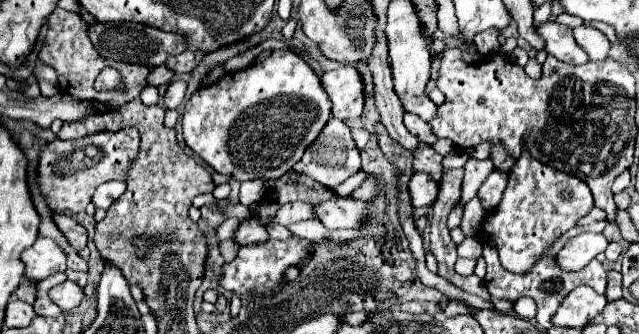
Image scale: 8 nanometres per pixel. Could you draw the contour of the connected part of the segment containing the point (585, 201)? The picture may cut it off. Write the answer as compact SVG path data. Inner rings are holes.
M522 153L521 159L515 163L515 177L509 177L499 207L485 217L483 231L485 239L497 245L501 265L507 271L527 273L559 239L559 235L575 227L591 209L593 195L581 179L541 165L529 153ZM565 191L569 191L569 199L563 199Z

